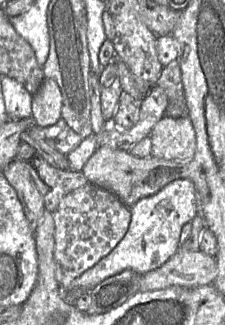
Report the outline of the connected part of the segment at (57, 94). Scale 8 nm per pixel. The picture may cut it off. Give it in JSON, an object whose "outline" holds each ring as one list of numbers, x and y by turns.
{"outline":[[45,78,39,90,33,95,32,117,35,124,48,127,57,123,61,118,62,94,57,82]]}

